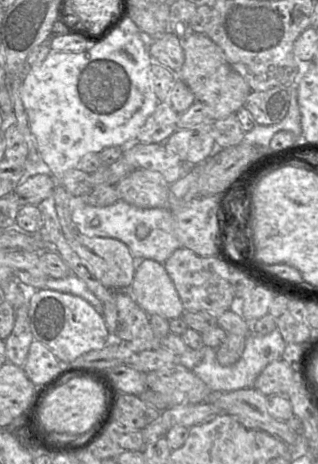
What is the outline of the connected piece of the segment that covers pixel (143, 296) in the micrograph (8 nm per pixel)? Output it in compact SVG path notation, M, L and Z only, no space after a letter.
M153 260L136 261L134 278L128 292L148 315L156 314L168 320L181 318L185 309L164 265Z

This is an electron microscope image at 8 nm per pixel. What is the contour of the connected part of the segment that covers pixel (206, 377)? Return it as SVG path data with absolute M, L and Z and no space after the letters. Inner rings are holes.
M278 329L267 335L250 333L246 336L242 356L230 366L221 365L217 360L216 350L209 346L204 346L201 349L187 349L187 351L178 356L178 363L199 377L212 393L254 388L254 383L264 368L271 362L282 358L286 345Z

